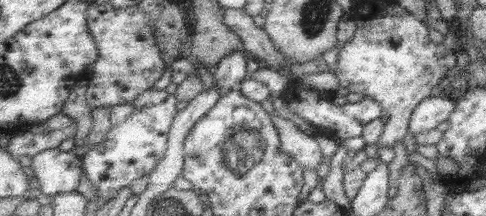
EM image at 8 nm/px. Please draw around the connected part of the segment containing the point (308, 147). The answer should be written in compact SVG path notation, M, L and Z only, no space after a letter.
M273 109L270 116L279 130L284 152L296 157L303 167L317 169L324 156L315 135L307 135L293 121L285 119L279 111Z

